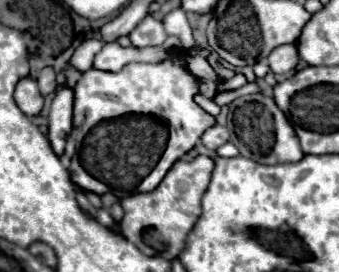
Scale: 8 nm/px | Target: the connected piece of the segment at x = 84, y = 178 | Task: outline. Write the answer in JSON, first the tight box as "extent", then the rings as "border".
{"extent":[70,155,111,195],"border":[[[77,155],[74,156],[73,159],[74,161],[72,161],[72,165],[70,165],[70,177],[72,177],[72,181],[74,181],[80,189],[86,189],[86,191],[92,191],[92,193],[98,193],[98,195],[111,191],[108,185],[102,183],[102,181],[98,181],[98,179],[94,179],[86,169],[82,169]]]}

